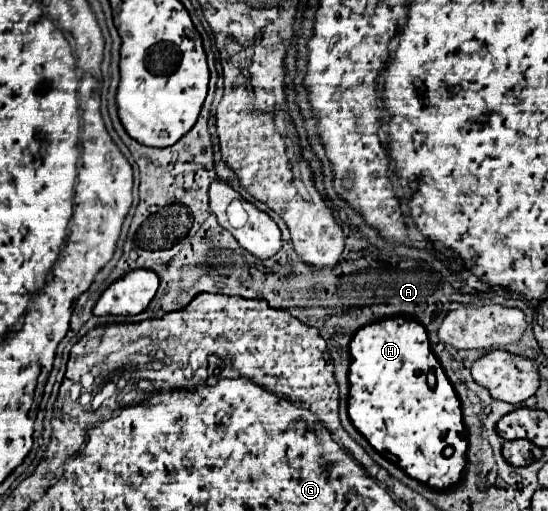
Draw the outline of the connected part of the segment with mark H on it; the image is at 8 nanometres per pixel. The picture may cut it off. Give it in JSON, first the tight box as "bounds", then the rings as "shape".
{"bounds":[348,316,468,490],"shape":[[[402,316],[374,322],[354,334],[350,354],[354,360],[350,364],[348,414],[358,432],[376,452],[390,456],[400,468],[404,468],[410,478],[430,486],[432,490],[448,490],[448,486],[456,486],[456,482],[464,478],[466,470],[468,432],[462,422],[460,398],[454,394],[438,358],[432,354],[424,326]]]}

